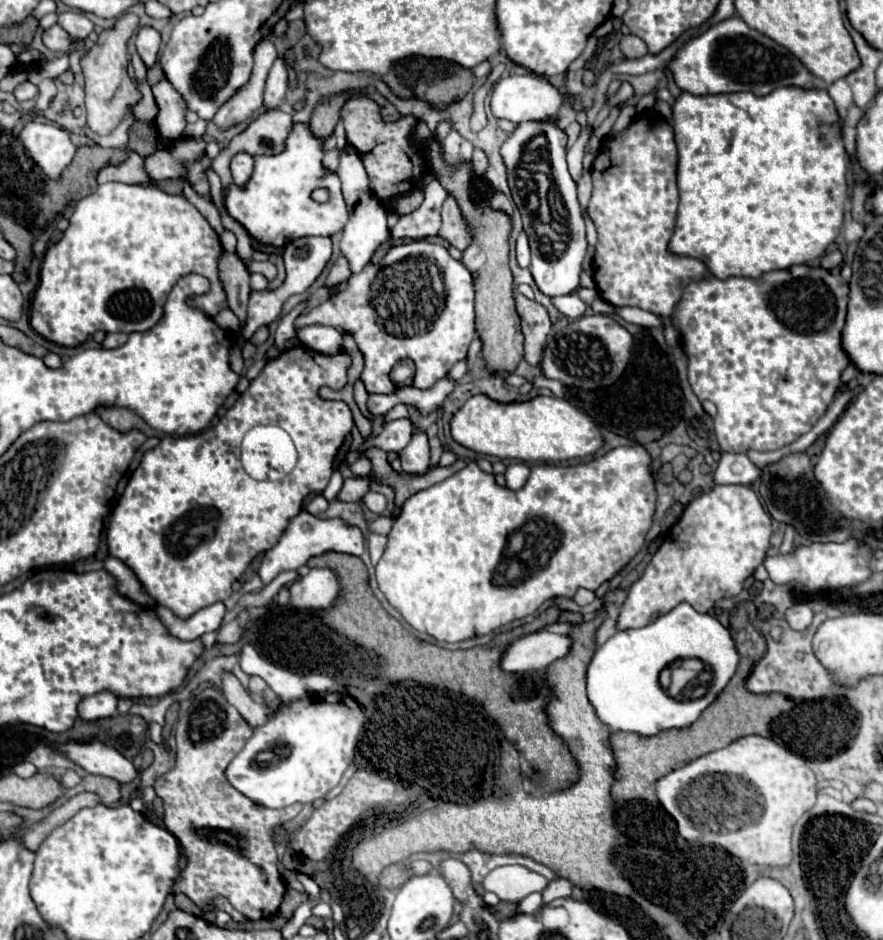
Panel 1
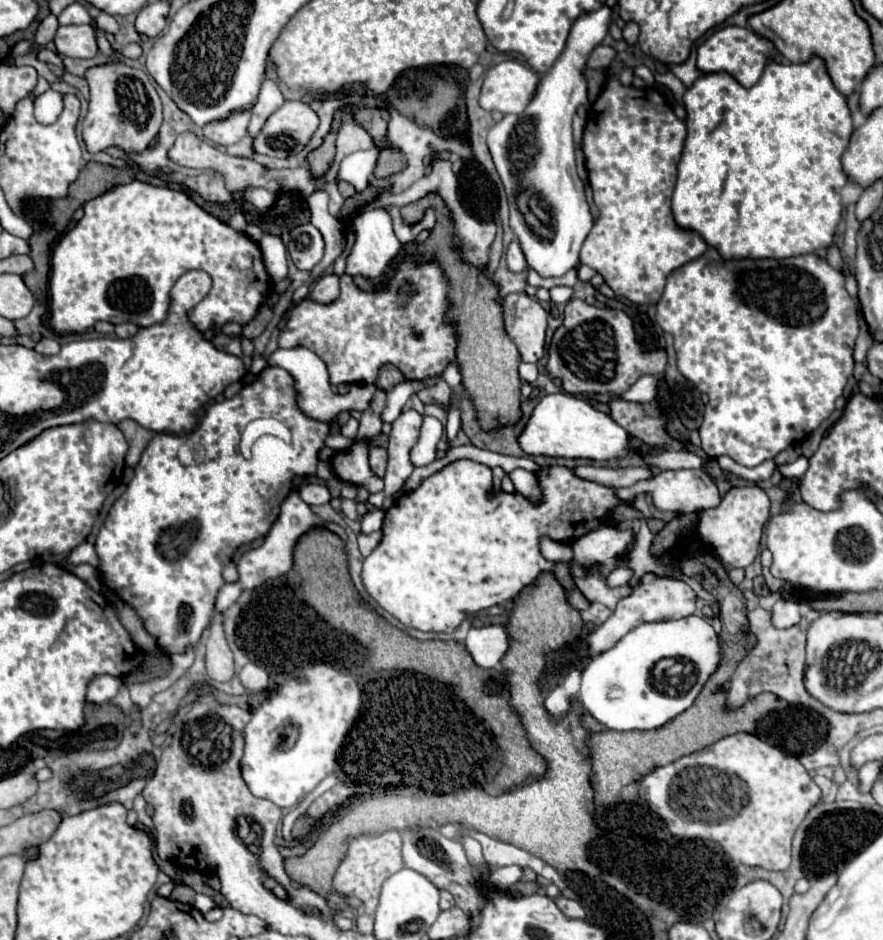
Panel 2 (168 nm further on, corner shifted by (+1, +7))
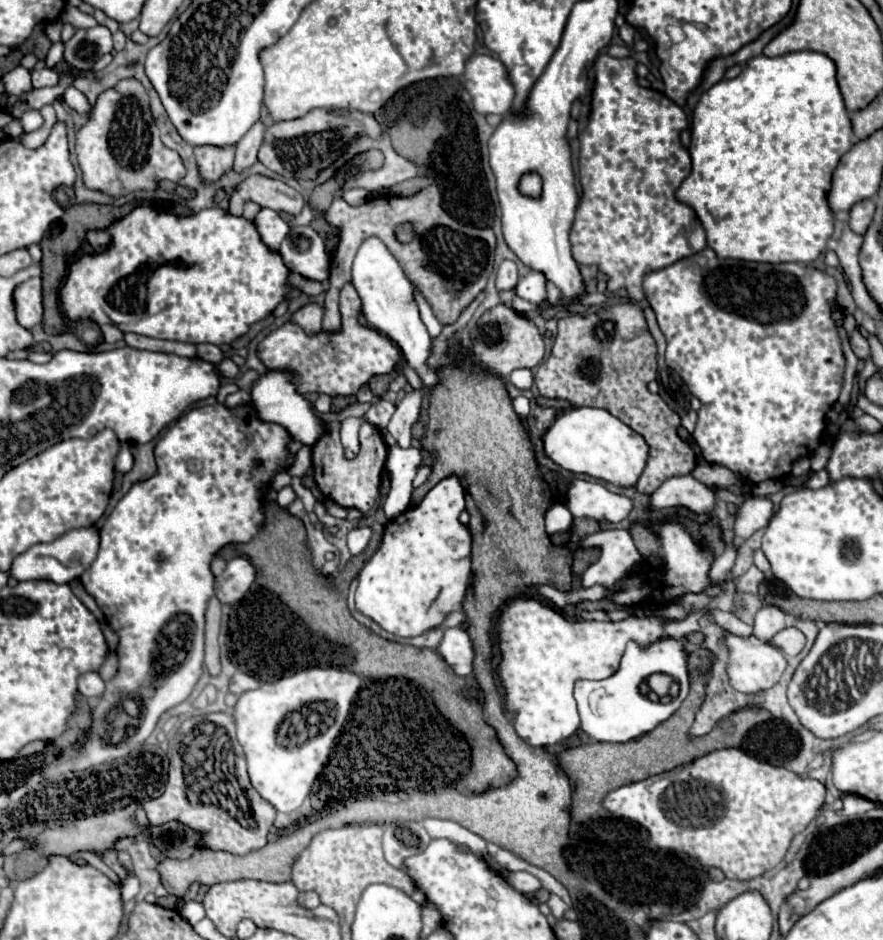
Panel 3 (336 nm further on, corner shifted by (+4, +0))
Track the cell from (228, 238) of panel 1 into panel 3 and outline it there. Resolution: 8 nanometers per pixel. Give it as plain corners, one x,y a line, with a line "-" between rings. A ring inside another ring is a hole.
251,175
239,185
239,189
229,201
229,211
233,215
241,215
245,201
255,201
261,207
265,207
265,201
271,201
273,211
285,211
291,215
299,215
305,205
305,199
299,191
295,191
283,181
269,179
263,175

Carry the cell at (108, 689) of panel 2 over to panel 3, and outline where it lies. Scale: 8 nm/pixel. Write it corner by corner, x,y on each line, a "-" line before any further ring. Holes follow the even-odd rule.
91,671
91,673
83,673
77,679
77,689
83,697
99,697
105,691
105,683
99,677
99,673

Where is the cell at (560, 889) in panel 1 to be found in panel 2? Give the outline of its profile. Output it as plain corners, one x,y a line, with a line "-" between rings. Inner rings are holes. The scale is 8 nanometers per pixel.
562,894
556,898
556,904
558,904
558,908
566,914
566,916
570,916
570,918
584,918
584,908
580,906
580,902
576,902
576,900
568,900
568,898
564,898

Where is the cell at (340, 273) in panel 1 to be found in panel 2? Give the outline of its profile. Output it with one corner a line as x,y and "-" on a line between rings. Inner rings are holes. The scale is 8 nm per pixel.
330,272
330,274
324,274
322,278
316,280
316,284
314,284
312,292
310,292
310,298
314,302
328,304
328,302
334,302
338,294
340,294
340,276

